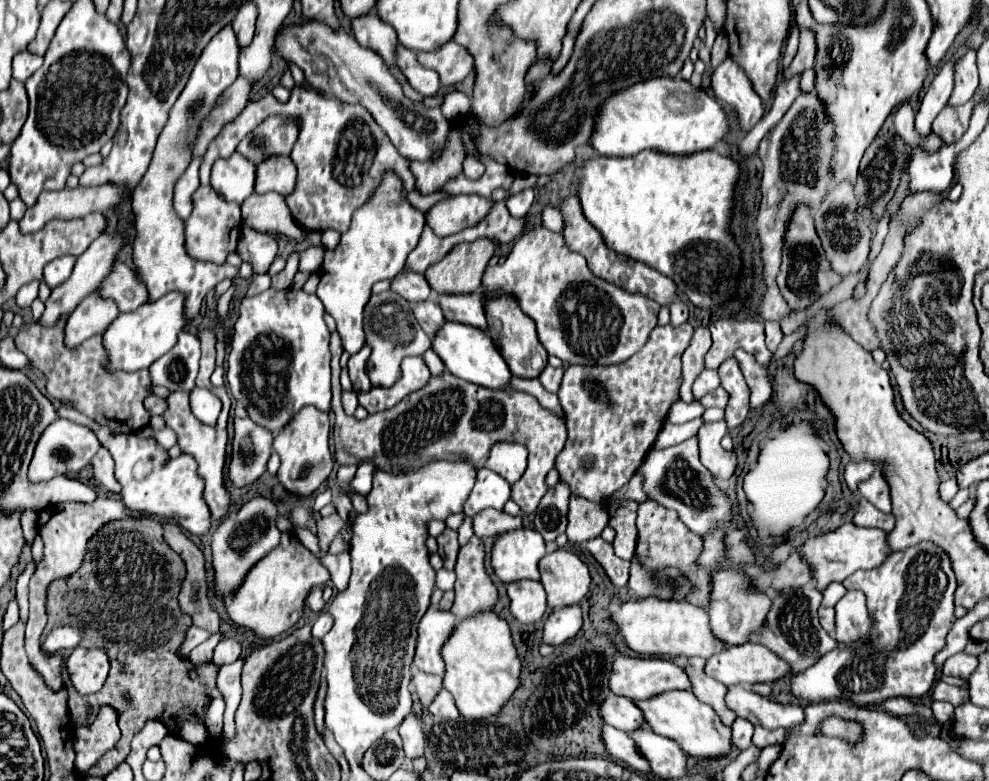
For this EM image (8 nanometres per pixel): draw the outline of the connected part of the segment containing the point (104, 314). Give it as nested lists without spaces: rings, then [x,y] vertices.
[[[99,288],[71,312],[67,326],[65,326],[65,342],[69,348],[79,346],[83,340],[103,332],[117,316],[117,306],[113,300],[103,300],[99,296]]]

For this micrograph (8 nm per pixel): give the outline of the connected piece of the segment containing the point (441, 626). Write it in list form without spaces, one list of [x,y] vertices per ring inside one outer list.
[[[429,608],[419,622],[419,640],[413,664],[427,674],[443,674],[443,660],[439,656],[439,650],[443,642],[449,638],[449,634],[455,628],[455,616],[451,612],[433,610]]]

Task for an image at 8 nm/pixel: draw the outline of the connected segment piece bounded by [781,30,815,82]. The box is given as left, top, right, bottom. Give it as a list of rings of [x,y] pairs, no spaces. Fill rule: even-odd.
[[[803,30],[801,36],[799,36],[799,50],[797,50],[797,56],[793,58],[791,66],[785,68],[781,72],[781,80],[791,80],[793,76],[801,74],[803,70],[807,68],[813,68],[813,62],[815,62],[815,38],[811,32]]]

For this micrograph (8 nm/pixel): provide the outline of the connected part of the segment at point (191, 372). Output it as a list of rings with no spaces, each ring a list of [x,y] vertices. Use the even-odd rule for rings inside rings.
[[[189,332],[179,334],[179,342],[151,364],[151,380],[155,386],[175,390],[193,390],[199,370],[199,338]]]

